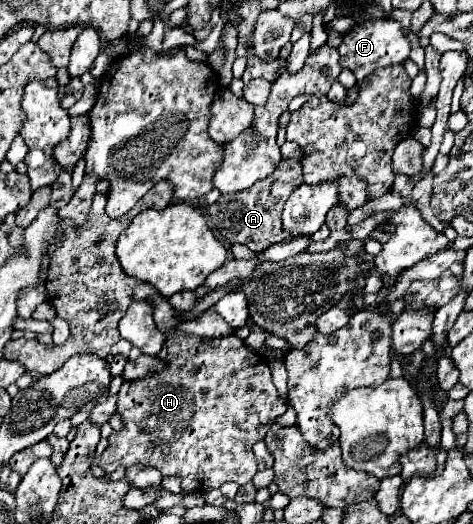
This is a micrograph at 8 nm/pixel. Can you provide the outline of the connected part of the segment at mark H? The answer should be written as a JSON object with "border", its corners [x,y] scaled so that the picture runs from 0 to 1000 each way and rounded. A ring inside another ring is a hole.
{"border":[[[362,632],[353,639],[349,704],[302,723],[264,727],[247,758],[247,788],[260,796],[264,819],[230,834],[230,853],[214,868],[209,891],[235,903],[243,891],[298,884],[336,895],[345,906],[378,906],[387,918],[387,945],[421,941],[429,929],[433,937],[459,933],[476,918],[497,918],[505,926],[526,922],[543,903],[535,849],[552,842],[569,811],[607,784],[607,765],[590,758],[573,727],[573,704],[552,674],[531,670],[505,643],[442,647],[387,632]]]}

